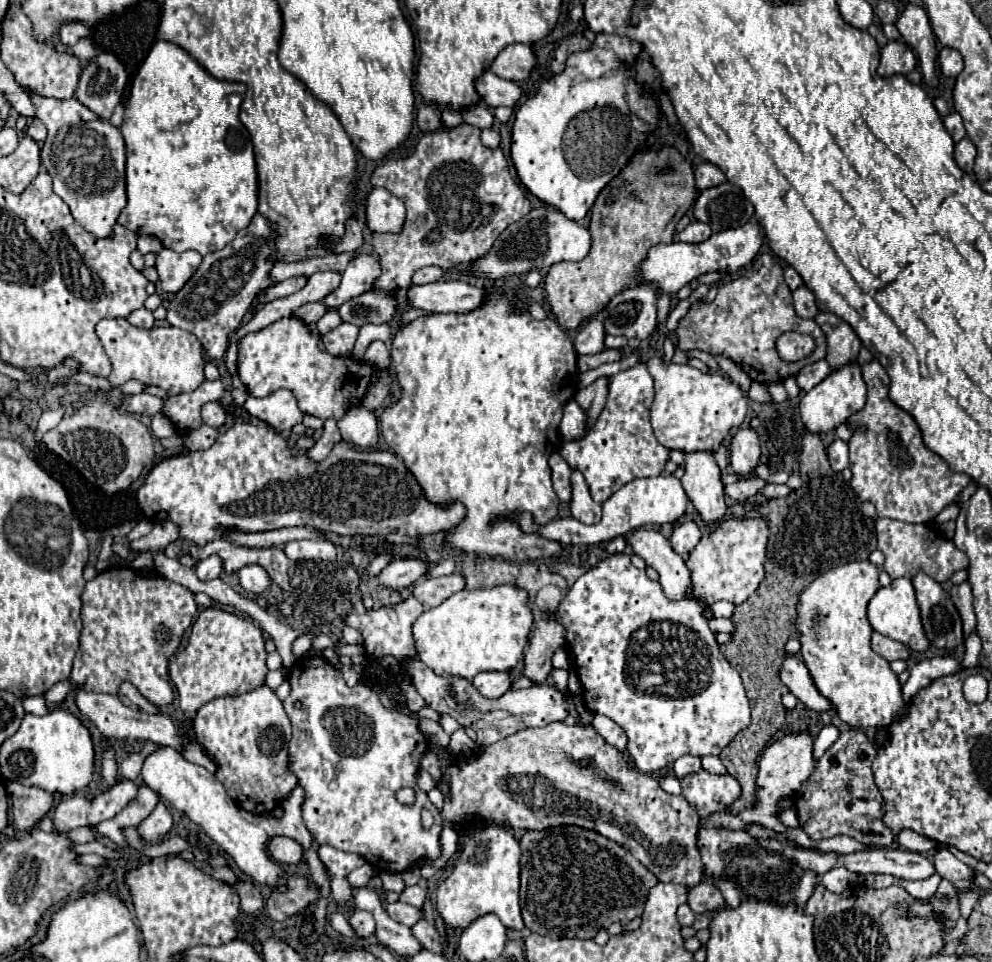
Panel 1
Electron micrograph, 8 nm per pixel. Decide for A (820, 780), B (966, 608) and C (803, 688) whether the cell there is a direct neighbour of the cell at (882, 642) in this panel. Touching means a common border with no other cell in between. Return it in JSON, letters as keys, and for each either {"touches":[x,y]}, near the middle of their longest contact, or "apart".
{"A":"apart","B":"apart","C":"apart"}

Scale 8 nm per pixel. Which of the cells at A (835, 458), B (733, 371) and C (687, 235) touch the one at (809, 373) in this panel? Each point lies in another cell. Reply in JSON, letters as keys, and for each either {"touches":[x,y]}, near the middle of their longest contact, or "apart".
{"A":"apart","B":"apart","C":"apart"}

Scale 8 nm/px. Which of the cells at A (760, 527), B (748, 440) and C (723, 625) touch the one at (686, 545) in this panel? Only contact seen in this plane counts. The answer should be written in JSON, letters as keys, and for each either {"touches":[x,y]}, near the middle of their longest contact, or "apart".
{"A":{"touches":[697,542]},"B":"apart","C":"apart"}

